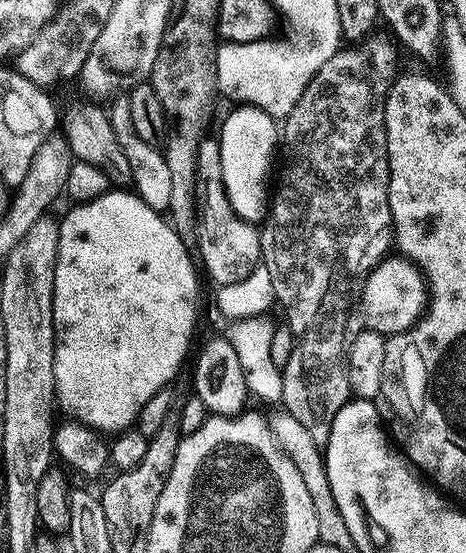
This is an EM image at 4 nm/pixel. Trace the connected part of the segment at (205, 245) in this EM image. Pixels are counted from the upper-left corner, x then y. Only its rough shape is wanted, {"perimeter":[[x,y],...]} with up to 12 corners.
{"perimeter":[[214,136],[197,147],[197,257],[216,286],[260,262],[225,195]]}

